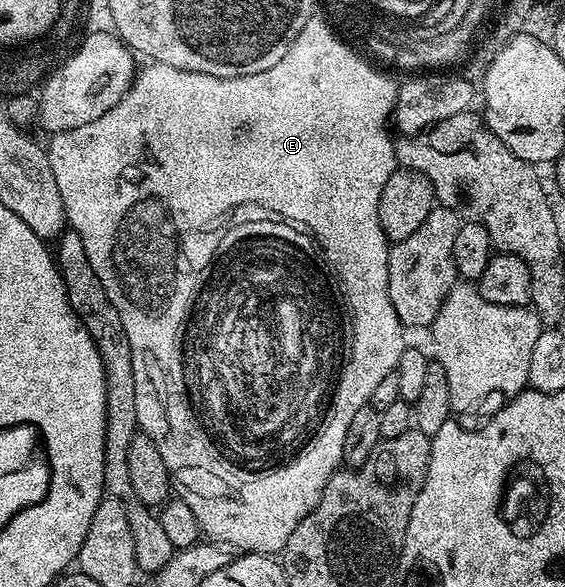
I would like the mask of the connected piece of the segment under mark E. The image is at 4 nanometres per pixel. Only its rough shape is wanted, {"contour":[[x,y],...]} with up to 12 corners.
{"contour":[[152,62],[51,135],[139,433],[276,556],[396,369],[397,83]]}

